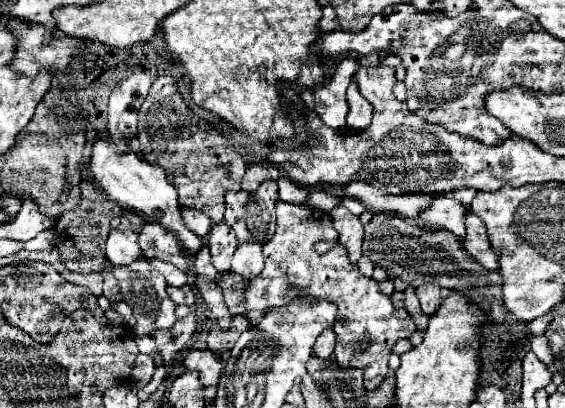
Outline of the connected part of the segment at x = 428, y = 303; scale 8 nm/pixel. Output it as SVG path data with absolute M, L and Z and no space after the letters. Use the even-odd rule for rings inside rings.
M419 286L417 288L417 298L421 302L421 310L423 314L429 318L441 304L443 296L441 296L441 288L439 286Z

